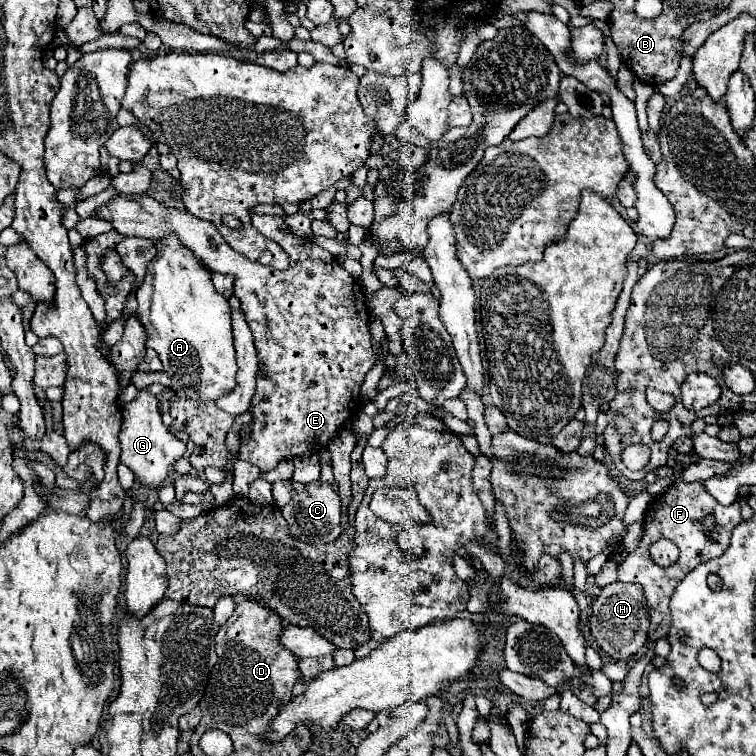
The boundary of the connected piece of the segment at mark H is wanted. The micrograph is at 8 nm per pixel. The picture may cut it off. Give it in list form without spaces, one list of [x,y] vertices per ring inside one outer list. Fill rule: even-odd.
[[[613,582],[601,590],[597,600],[593,600],[591,610],[593,612],[589,618],[589,626],[597,648],[615,662],[625,662],[637,656],[637,650],[645,644],[649,630],[649,612],[645,608],[645,596],[641,592],[641,586]]]

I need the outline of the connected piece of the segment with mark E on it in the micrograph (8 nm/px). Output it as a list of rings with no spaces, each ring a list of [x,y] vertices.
[[[121,194],[109,200],[107,204],[99,206],[93,212],[93,216],[101,220],[109,220],[113,224],[113,230],[117,230],[123,236],[157,238],[157,236],[169,236],[169,232],[173,232],[213,272],[235,276],[235,296],[241,300],[241,310],[245,312],[245,320],[253,332],[257,360],[259,360],[257,388],[249,408],[253,414],[253,428],[249,432],[249,438],[239,440],[241,460],[255,464],[261,472],[269,472],[279,464],[279,460],[295,458],[305,452],[323,450],[329,446],[339,426],[353,420],[355,414],[361,410],[363,402],[359,398],[359,390],[365,374],[375,366],[377,360],[371,348],[371,334],[367,322],[369,310],[365,304],[365,294],[361,290],[361,284],[339,266],[333,254],[313,244],[313,240],[289,234],[285,228],[285,220],[281,216],[255,214],[253,226],[263,236],[281,244],[281,248],[287,250],[291,266],[289,270],[283,272],[277,272],[275,268],[265,268],[263,264],[253,264],[237,250],[233,250],[229,244],[225,244],[223,236],[217,232],[213,224],[205,220],[197,220],[187,210],[177,210],[159,204],[147,194]]]

